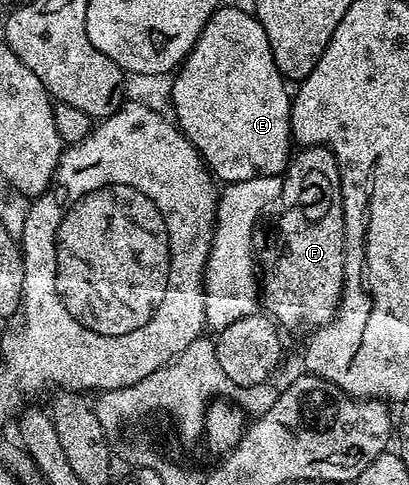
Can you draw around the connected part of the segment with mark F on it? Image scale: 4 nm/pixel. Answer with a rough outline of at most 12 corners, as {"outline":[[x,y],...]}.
{"outline":[[330,148],[282,176],[278,253],[260,300],[283,329],[334,317],[344,206]]}

